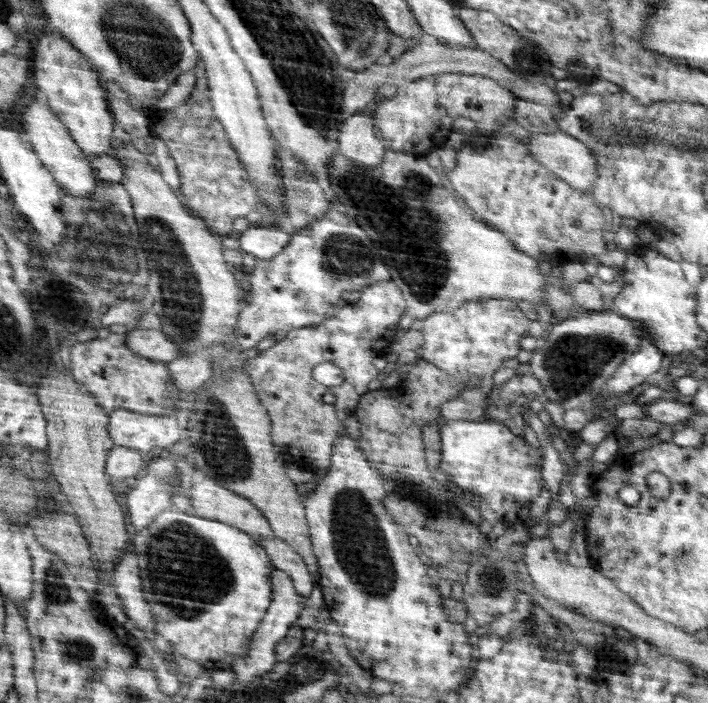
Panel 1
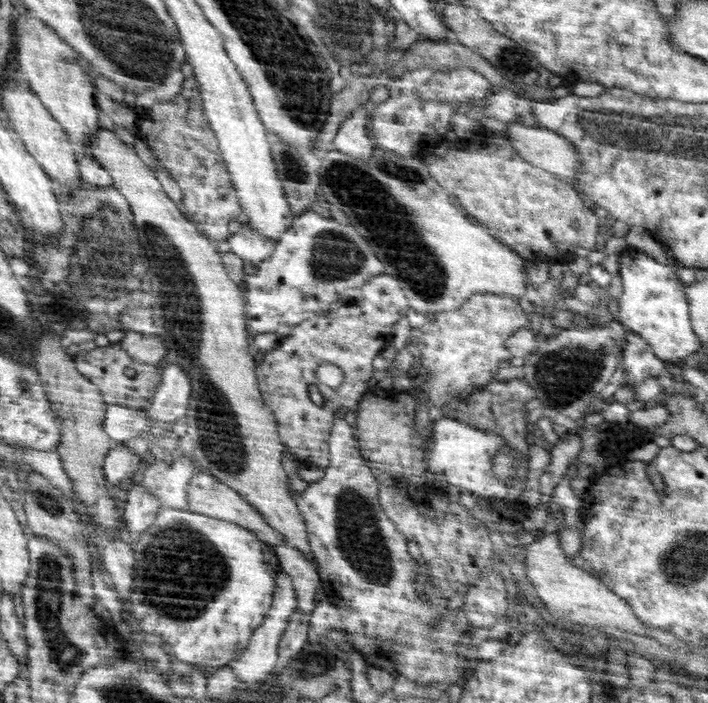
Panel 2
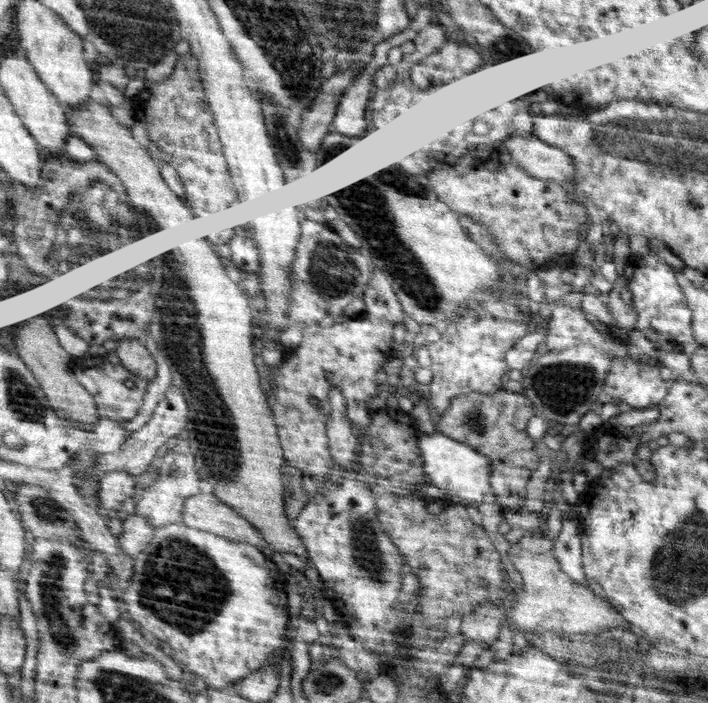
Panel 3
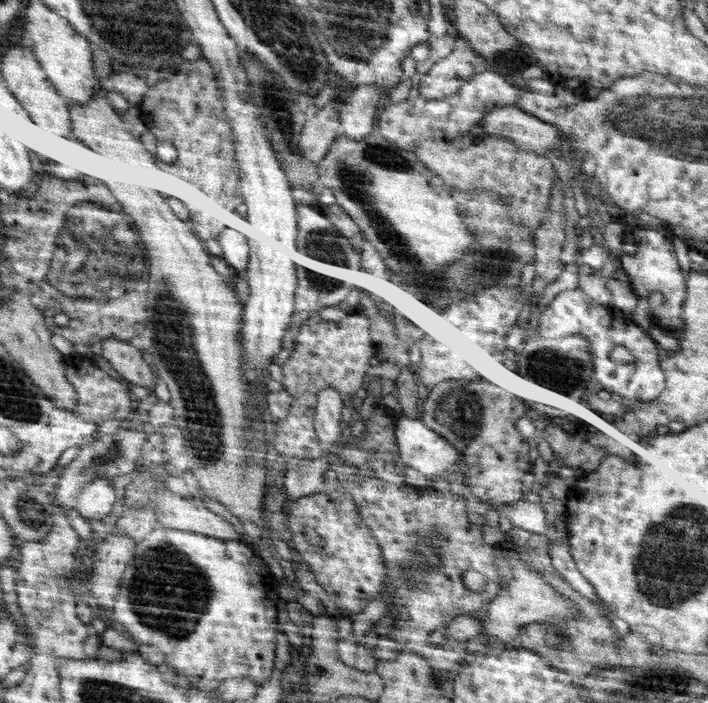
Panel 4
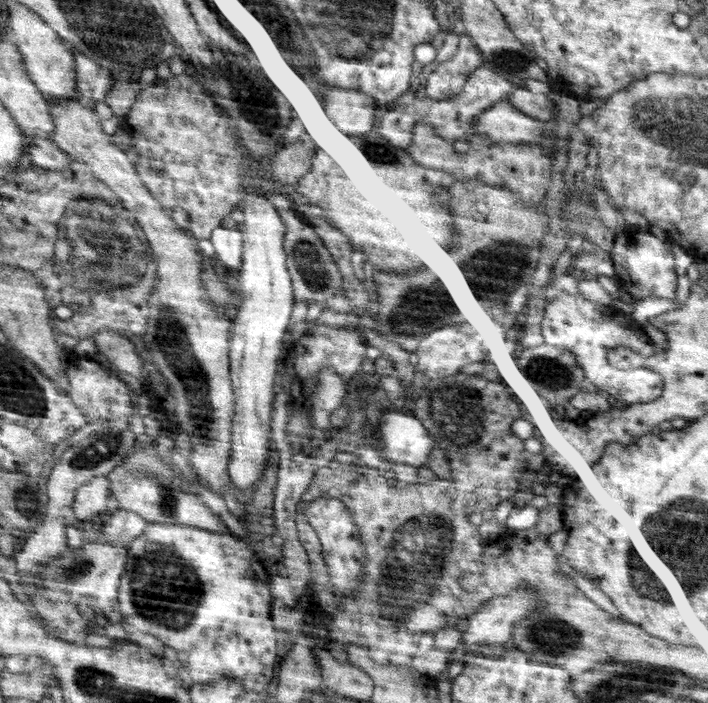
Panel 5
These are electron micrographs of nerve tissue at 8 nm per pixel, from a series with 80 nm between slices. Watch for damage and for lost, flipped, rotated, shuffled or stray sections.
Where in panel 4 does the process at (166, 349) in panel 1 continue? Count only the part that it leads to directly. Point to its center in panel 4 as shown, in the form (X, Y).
(131, 364)

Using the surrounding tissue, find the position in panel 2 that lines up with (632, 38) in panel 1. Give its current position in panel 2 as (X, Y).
(630, 35)

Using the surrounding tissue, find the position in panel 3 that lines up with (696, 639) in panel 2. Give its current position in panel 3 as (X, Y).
(698, 648)

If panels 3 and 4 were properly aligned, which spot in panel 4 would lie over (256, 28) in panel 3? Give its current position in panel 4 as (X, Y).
(269, 35)

